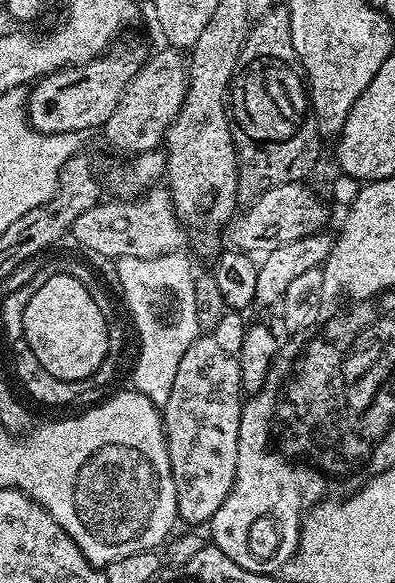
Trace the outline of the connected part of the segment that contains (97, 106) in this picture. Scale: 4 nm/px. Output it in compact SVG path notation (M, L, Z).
M113 43L106 53L91 62L65 66L33 83L28 94L28 117L31 126L42 134L78 134L82 130L105 127L106 121L116 112L128 84L136 76L148 57L140 43Z

